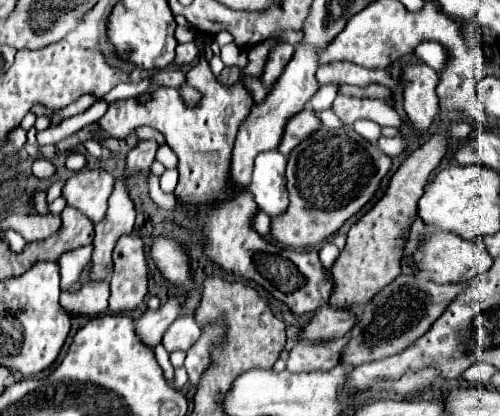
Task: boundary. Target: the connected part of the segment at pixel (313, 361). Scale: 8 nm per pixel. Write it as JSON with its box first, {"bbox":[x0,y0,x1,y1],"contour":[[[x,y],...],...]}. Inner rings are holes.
{"bbox":[288,337,350,373],"contour":[[[338,337],[330,341],[298,341],[288,355],[288,369],[292,373],[302,371],[330,371],[342,363],[342,349],[350,337]]]}

